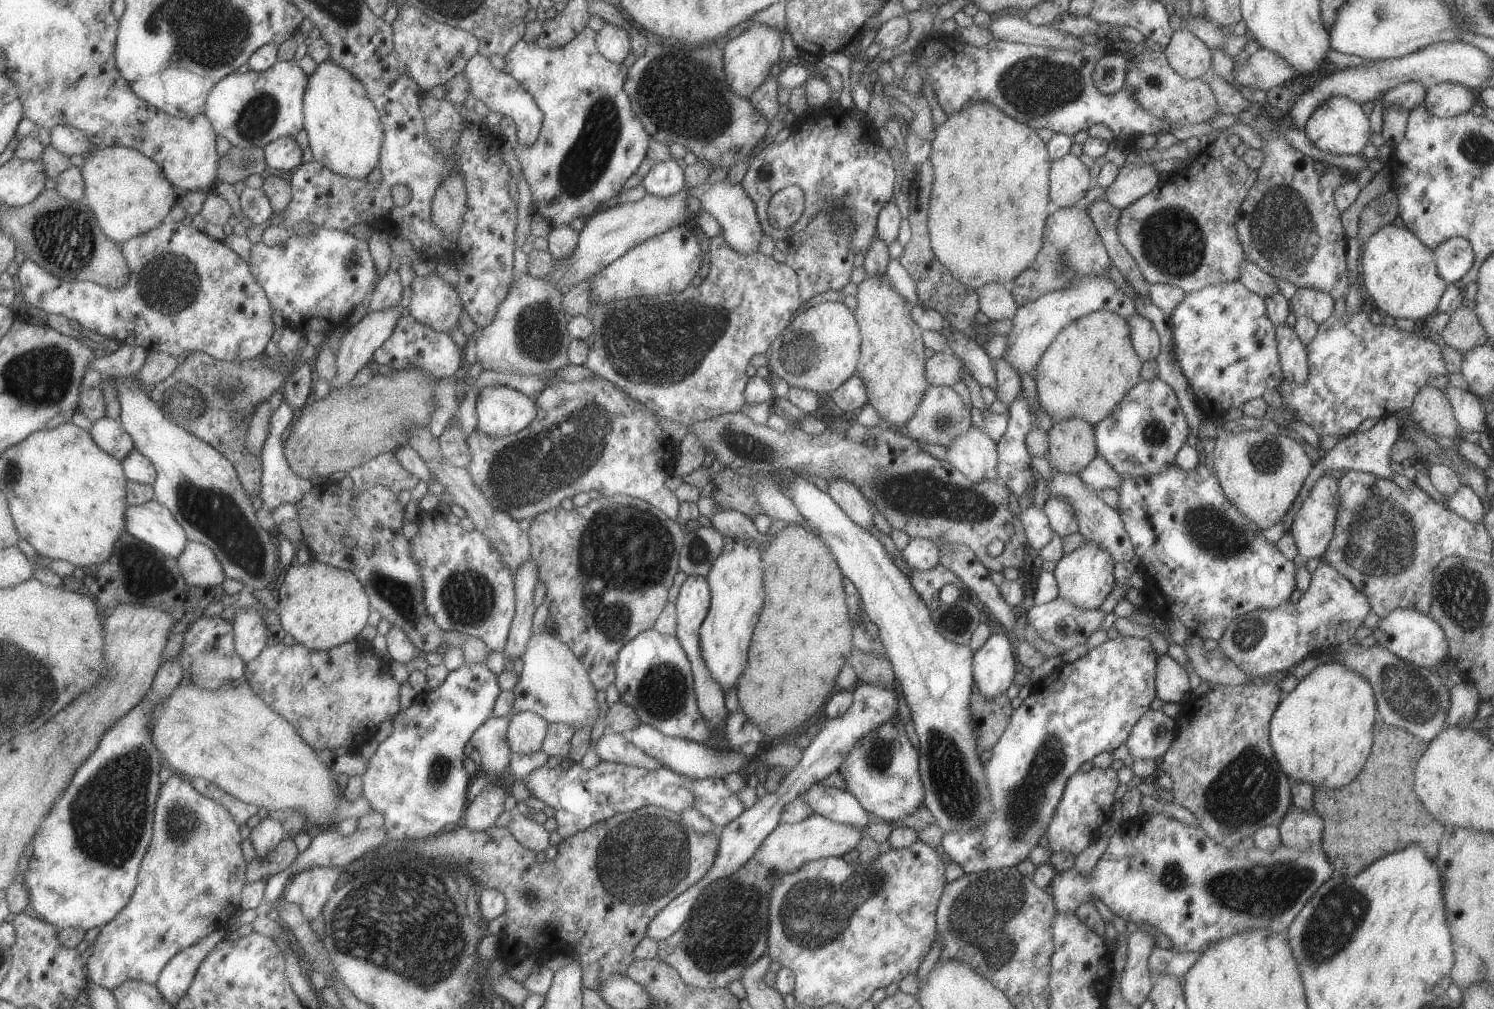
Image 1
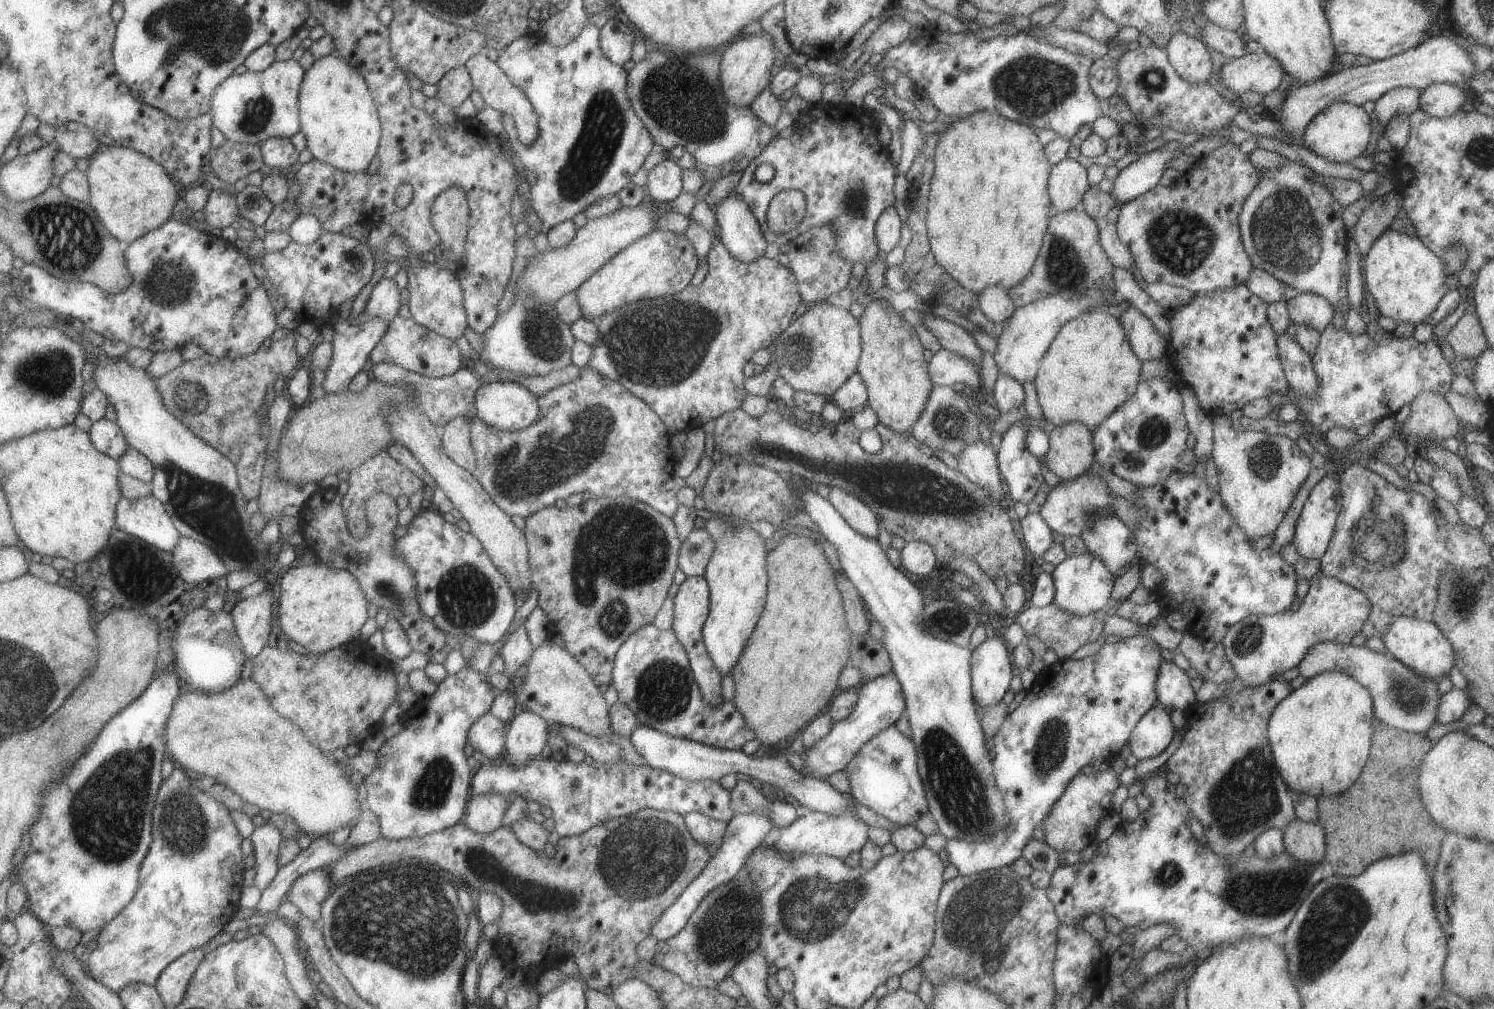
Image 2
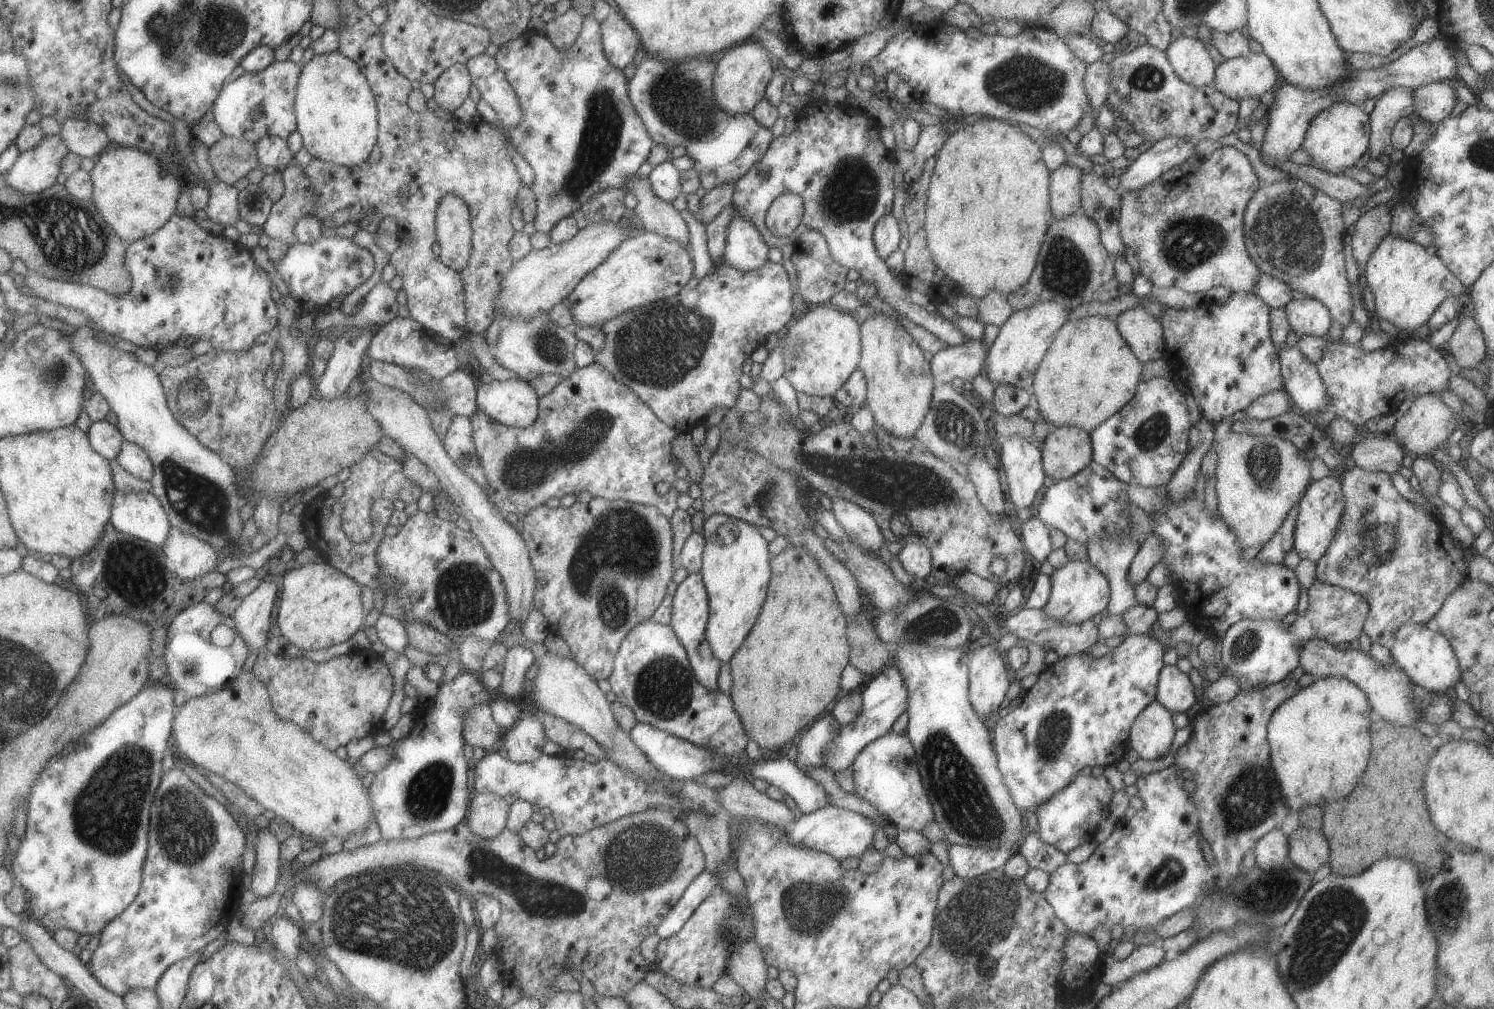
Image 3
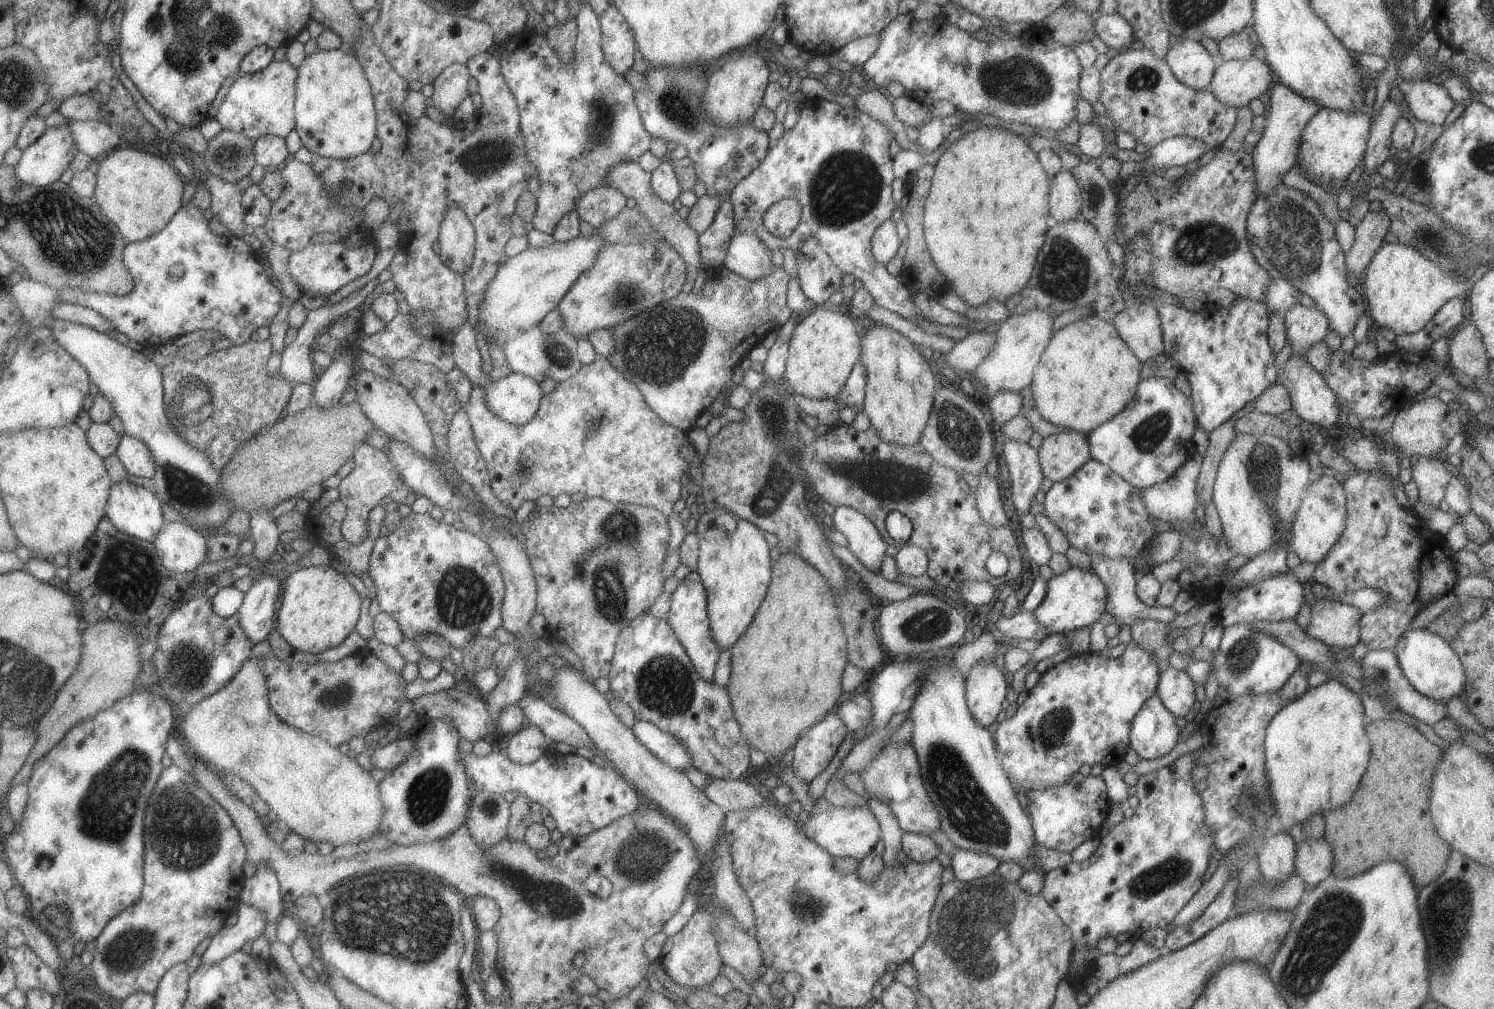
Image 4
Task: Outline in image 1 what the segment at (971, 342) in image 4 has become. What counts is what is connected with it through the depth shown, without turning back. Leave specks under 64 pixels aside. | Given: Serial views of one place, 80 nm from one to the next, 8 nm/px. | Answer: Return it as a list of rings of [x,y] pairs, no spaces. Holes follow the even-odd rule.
[[[951,351],[933,353],[924,364],[925,376],[929,385],[950,387],[959,382],[961,374],[967,373],[962,362]]]

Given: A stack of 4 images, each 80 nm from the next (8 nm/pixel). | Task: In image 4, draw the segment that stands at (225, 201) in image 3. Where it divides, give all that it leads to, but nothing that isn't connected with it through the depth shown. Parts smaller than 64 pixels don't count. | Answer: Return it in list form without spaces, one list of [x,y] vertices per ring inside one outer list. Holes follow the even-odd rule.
[[[209,174],[205,182],[212,192],[212,212],[237,237],[245,234],[244,192],[236,183],[230,183],[217,175]]]

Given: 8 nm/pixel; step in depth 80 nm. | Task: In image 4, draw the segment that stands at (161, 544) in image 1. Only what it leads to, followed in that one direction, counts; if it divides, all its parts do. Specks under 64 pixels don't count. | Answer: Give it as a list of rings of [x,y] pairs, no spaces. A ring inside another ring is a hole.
[[[129,481],[114,483],[110,488],[110,498],[107,501],[106,516],[124,533],[149,542],[154,542],[155,537],[162,532],[165,526],[162,499],[150,488],[143,488]]]

